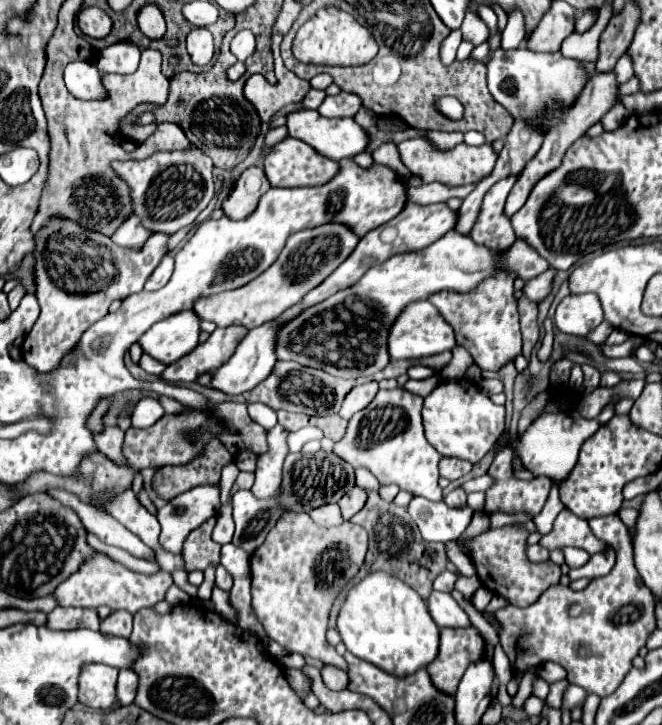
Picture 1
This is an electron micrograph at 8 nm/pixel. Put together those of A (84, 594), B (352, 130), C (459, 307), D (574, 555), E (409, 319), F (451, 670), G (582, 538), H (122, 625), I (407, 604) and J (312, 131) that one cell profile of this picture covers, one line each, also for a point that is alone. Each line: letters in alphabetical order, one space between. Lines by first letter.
A
B J
C
D
E
F
G
H
I

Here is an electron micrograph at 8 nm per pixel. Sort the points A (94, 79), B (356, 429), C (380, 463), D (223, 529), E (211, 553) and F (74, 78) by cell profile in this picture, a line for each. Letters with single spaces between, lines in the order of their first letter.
A F
B C
D
E

